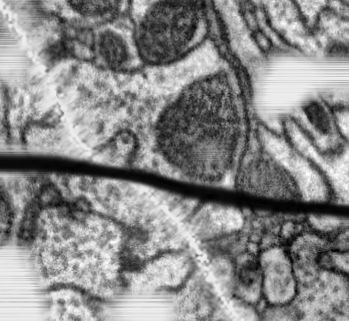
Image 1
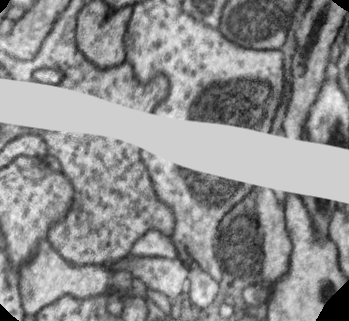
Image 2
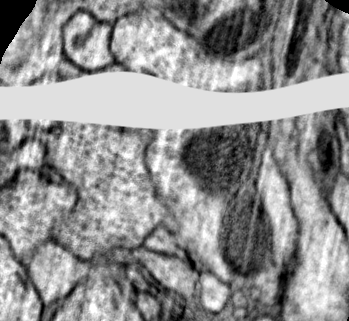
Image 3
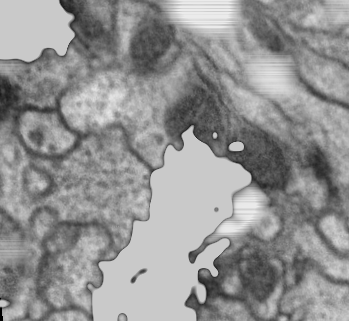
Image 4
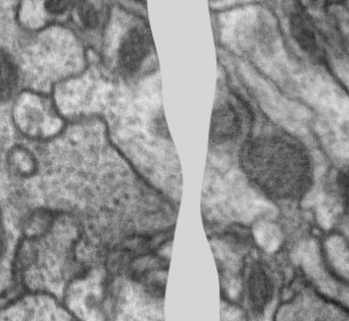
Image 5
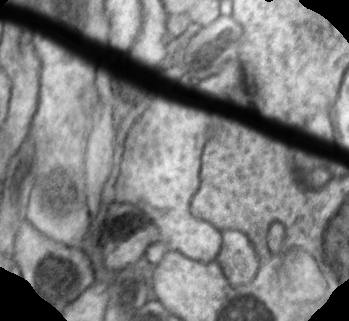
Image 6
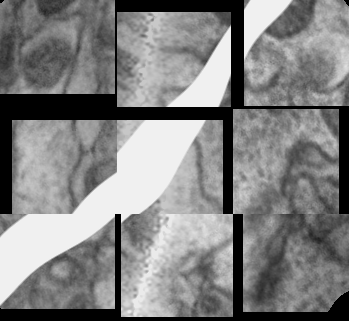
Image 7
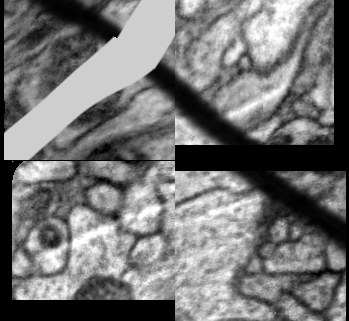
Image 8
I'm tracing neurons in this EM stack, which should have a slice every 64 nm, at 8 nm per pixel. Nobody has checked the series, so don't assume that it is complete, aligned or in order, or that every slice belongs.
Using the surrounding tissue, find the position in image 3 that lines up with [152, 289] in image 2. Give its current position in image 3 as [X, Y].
[164, 288]

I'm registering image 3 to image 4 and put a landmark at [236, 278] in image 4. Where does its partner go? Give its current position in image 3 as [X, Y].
[154, 303]

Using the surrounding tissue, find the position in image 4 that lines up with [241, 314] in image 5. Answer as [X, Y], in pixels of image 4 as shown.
[241, 307]

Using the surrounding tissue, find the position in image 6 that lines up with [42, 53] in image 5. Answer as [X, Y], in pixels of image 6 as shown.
[193, 297]

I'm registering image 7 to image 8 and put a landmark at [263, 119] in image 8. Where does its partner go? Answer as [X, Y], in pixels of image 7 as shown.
[179, 299]

